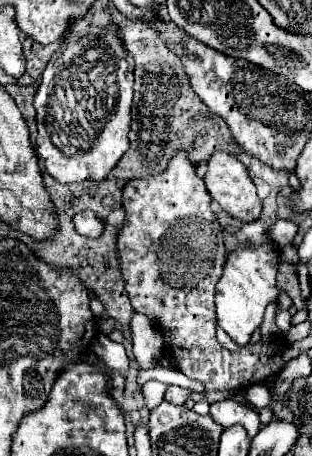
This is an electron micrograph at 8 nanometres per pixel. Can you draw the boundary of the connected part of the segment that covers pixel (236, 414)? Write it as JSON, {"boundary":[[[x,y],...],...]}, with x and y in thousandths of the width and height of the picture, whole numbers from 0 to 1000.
{"boundary":[[[724,875],[705,884],[679,884],[673,888],[673,910],[692,919],[692,928],[705,928],[712,936],[737,936],[737,932],[776,932],[795,945],[795,958],[808,963],[827,941],[833,941],[833,919],[827,906],[782,888],[763,884],[750,875]]]}

